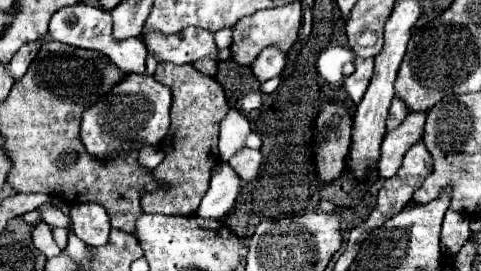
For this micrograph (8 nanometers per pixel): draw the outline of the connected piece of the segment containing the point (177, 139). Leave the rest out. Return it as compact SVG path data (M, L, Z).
M158 64L154 80L166 84L172 90L172 126L166 138L160 142L166 158L154 168L156 180L168 184L168 190L142 194L140 202L144 212L192 216L196 214L198 204L208 190L212 168L218 162L218 126L228 112L226 94L214 78L198 72L192 64Z

